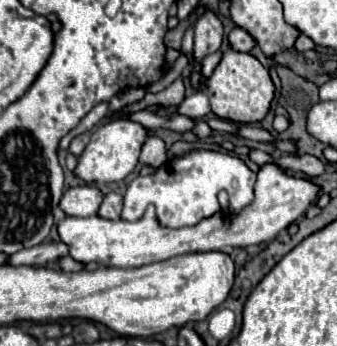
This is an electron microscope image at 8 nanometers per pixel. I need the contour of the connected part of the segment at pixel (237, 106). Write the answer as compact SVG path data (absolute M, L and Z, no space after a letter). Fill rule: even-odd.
M231 47L223 51L219 65L215 67L213 75L207 79L207 95L211 101L211 109L219 119L227 119L233 123L253 123L261 121L271 105L273 99L273 81L269 71L249 53L233 51Z

